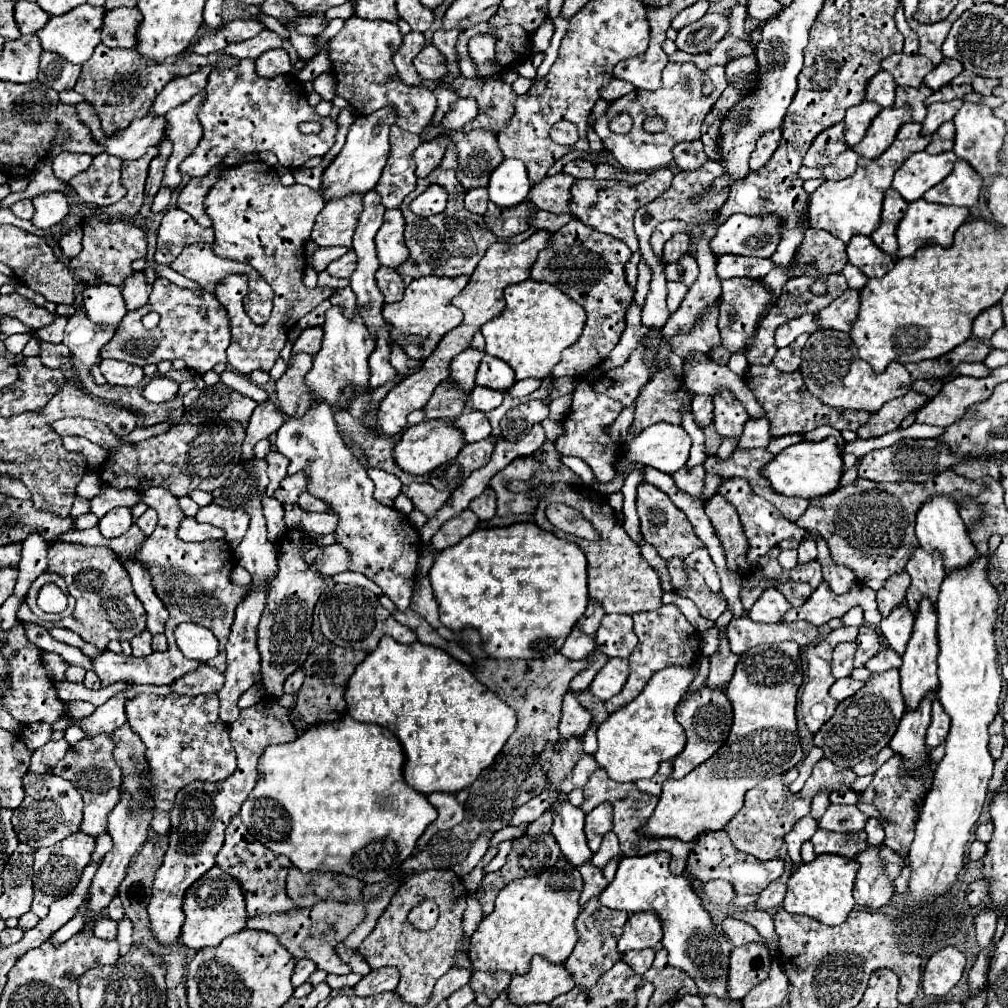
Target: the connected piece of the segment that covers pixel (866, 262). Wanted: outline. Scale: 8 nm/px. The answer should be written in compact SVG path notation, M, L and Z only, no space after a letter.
M855 236L847 244L847 256L867 278L883 278L895 264L895 260L879 250L869 236Z

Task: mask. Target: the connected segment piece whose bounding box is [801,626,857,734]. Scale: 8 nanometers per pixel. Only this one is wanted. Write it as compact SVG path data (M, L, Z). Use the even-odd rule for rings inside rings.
M843 626L839 630L831 630L825 640L809 646L805 650L805 658L807 658L807 686L803 688L803 694L801 694L801 712L803 712L803 720L809 728L809 732L817 732L823 722L827 722L827 718L831 718L831 714L835 712L835 706L837 706L837 700L829 694L829 688L831 684L835 682L835 678L831 676L831 670L829 670L829 664L831 664L831 652L833 648L839 644L839 642L847 642L847 640L855 640L857 638L857 628L849 628L849 626Z

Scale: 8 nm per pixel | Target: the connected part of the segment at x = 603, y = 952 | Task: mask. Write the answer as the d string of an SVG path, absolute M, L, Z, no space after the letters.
M591 898L589 902L581 906L581 912L575 918L575 930L579 934L579 940L577 940L575 950L563 964L565 970L571 974L571 978L575 980L575 988L589 992L591 988L595 988L599 978L607 970L611 970L617 960L621 960L621 954L617 950L617 940L621 936L625 920L627 920L627 912L619 912L619 910L601 906L599 898Z

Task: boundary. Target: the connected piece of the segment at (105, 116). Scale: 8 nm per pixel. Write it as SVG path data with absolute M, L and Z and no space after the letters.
M99 44L93 52L93 56L83 64L81 76L75 84L75 92L79 92L95 110L95 114L101 120L103 132L113 134L115 130L127 128L127 124L135 118L143 118L149 112L151 102L157 98L157 94L165 88L167 82L171 82L177 76L189 76L195 70L201 70L205 66L213 68L233 68L237 66L237 58L223 54L223 52L211 52L207 56L187 52L183 58L175 58L175 62L163 62L163 66L147 66L135 50L121 50L121 48L107 48Z

